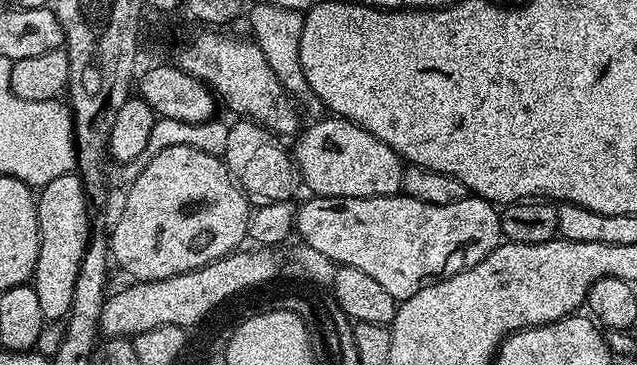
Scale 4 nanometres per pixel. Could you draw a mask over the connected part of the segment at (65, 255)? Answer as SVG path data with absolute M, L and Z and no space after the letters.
M68 174L53 178L38 193L39 206L39 253L33 283L37 290L37 299L41 305L44 321L62 321L71 311L73 286L77 282L77 270L81 270L81 258L91 239L93 225L87 213L89 201L87 189L78 175Z

